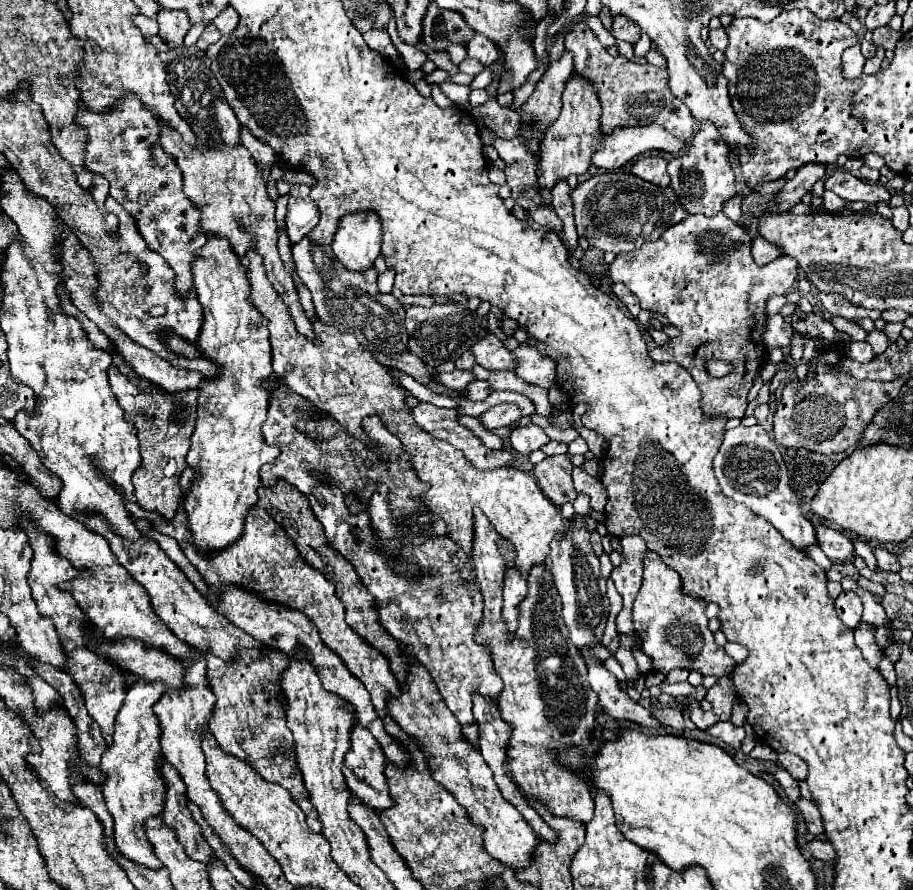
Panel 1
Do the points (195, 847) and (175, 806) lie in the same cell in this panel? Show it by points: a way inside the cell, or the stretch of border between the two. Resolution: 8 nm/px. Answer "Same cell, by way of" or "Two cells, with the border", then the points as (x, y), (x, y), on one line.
Same cell, by way of (171, 821)

